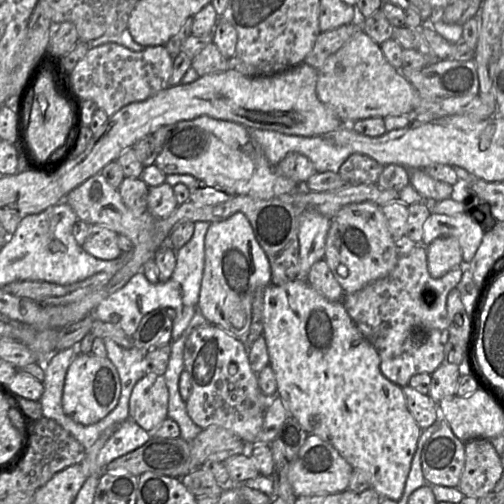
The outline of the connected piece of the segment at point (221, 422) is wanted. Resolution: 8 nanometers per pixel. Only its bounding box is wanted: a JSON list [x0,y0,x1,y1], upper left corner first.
[183,323,269,446]

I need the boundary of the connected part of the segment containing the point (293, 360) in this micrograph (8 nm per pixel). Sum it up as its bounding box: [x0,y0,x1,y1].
[261,279,421,499]

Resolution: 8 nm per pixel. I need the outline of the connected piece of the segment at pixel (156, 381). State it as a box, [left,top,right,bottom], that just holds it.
[129,373,168,431]

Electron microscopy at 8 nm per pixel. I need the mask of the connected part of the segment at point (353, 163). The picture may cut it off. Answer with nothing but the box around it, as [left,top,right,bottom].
[338,152,384,184]

